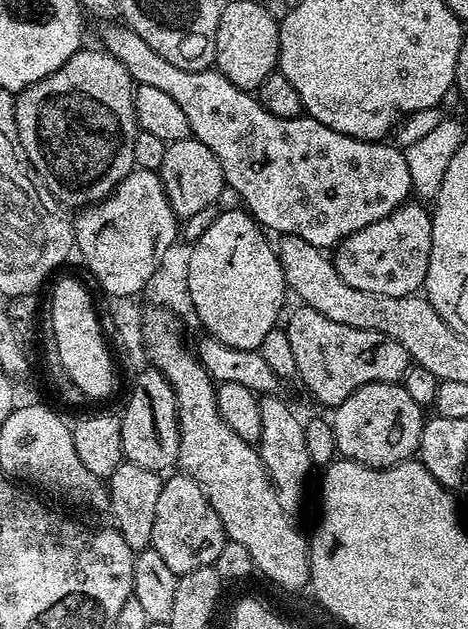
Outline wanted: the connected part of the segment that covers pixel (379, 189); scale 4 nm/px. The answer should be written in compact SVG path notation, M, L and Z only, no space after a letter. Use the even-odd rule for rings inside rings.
M118 25L106 29L106 52L128 67L135 83L156 87L180 103L180 111L184 111L188 119L191 134L204 143L216 159L220 159L227 186L238 192L243 201L239 202L263 230L282 237L299 237L304 239L304 243L312 243L312 247L330 251L348 235L368 227L368 223L384 219L393 209L399 209L411 200L412 175L408 175L406 154L397 144L361 141L340 131L332 131L332 127L324 127L324 123L305 115L280 119L272 115L272 111L264 111L253 92L236 87L217 68L184 71L168 63L168 59L160 59L160 55L140 39L140 35Z

